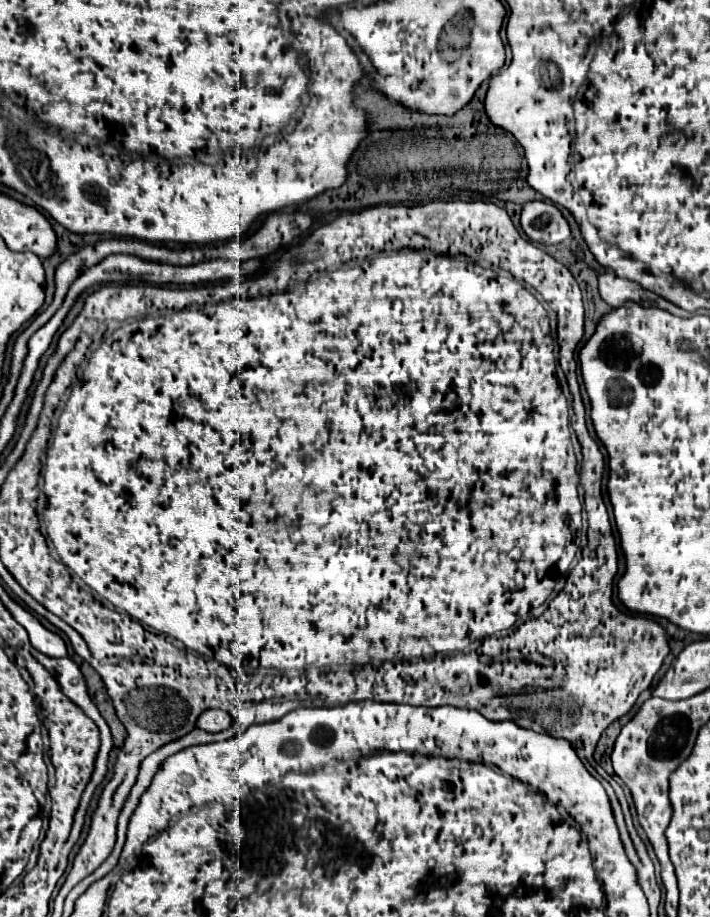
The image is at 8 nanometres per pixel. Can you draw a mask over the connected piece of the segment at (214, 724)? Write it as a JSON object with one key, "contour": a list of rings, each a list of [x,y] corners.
{"contour":[[[207,709],[199,719],[197,719],[197,727],[209,733],[217,733],[217,731],[225,731],[231,725],[231,715],[227,711],[221,709]]]}

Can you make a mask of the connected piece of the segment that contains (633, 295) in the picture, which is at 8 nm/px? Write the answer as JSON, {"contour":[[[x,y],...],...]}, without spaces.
{"contour":[[[603,271],[599,275],[599,293],[611,307],[619,307],[623,301],[633,299],[633,301],[637,301],[637,303],[641,303],[645,307],[655,305],[655,307],[665,309],[665,311],[669,311],[673,315],[679,315],[679,317],[689,317],[691,315],[685,309],[679,309],[677,305],[673,305],[671,301],[665,301],[657,293],[651,293],[649,289],[643,289],[639,283],[621,279],[611,271]]]}

